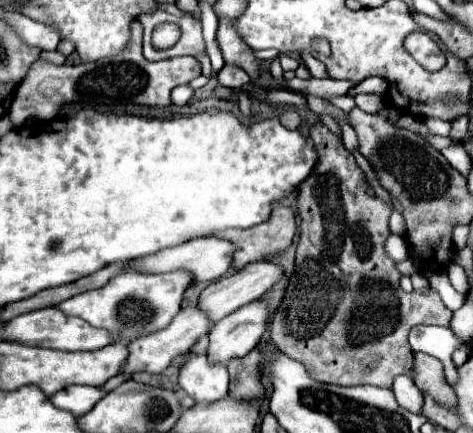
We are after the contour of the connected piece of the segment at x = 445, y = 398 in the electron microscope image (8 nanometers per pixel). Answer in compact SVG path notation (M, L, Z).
M417 352L417 370L415 370L415 384L435 398L437 404L445 406L451 412L457 412L457 396L453 388L447 384L443 374L441 360Z

